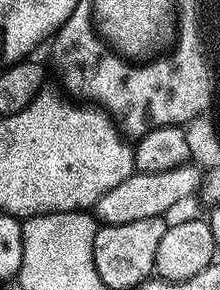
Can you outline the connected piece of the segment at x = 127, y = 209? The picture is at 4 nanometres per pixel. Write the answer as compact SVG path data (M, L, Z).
M195 164L176 167L175 170L164 171L163 174L143 174L134 172L124 179L119 186L109 190L93 207L94 216L102 225L123 225L142 218L166 215L177 204L189 199L203 186L202 169Z

